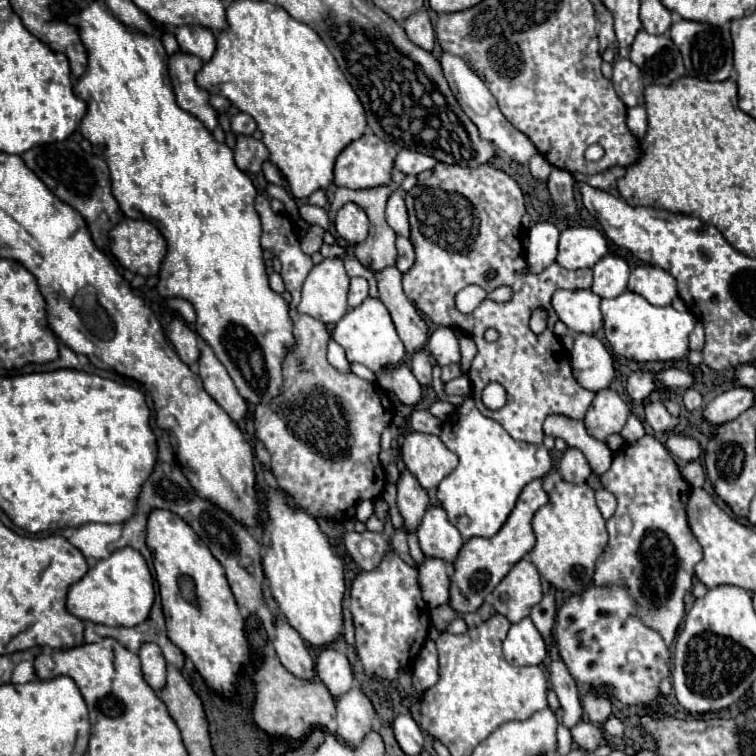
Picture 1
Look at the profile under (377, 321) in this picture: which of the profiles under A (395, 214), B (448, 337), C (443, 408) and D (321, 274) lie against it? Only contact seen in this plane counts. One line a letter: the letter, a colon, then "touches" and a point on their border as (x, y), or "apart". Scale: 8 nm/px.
A: apart
B: apart
C: apart
D: touches (341, 318)

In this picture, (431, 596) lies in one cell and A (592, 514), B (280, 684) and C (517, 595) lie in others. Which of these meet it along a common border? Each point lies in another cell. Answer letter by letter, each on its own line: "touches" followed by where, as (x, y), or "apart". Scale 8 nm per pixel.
A: apart
B: apart
C: apart

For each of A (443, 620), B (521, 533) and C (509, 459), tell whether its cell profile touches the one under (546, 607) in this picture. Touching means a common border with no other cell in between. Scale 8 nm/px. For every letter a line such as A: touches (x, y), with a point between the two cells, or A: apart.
A: apart
B: apart
C: apart

